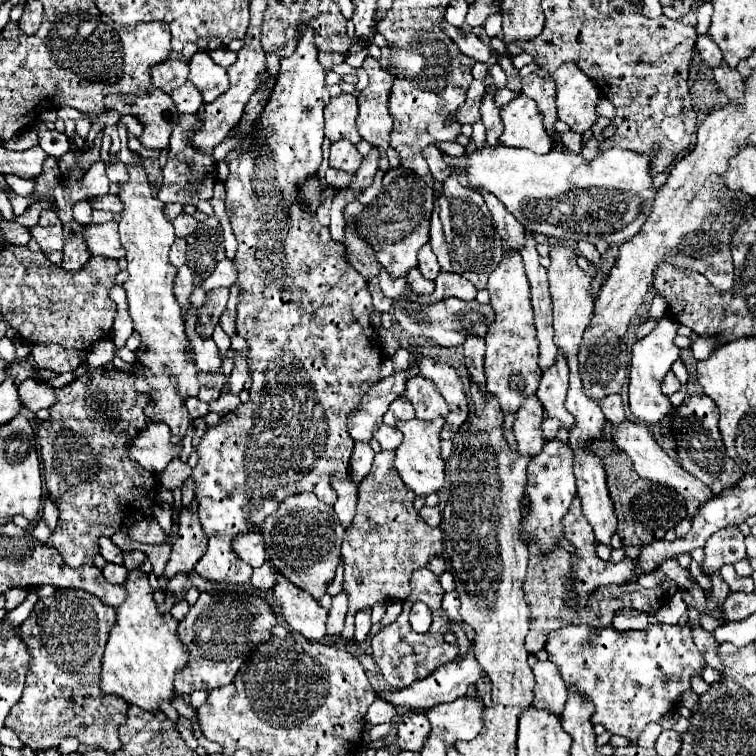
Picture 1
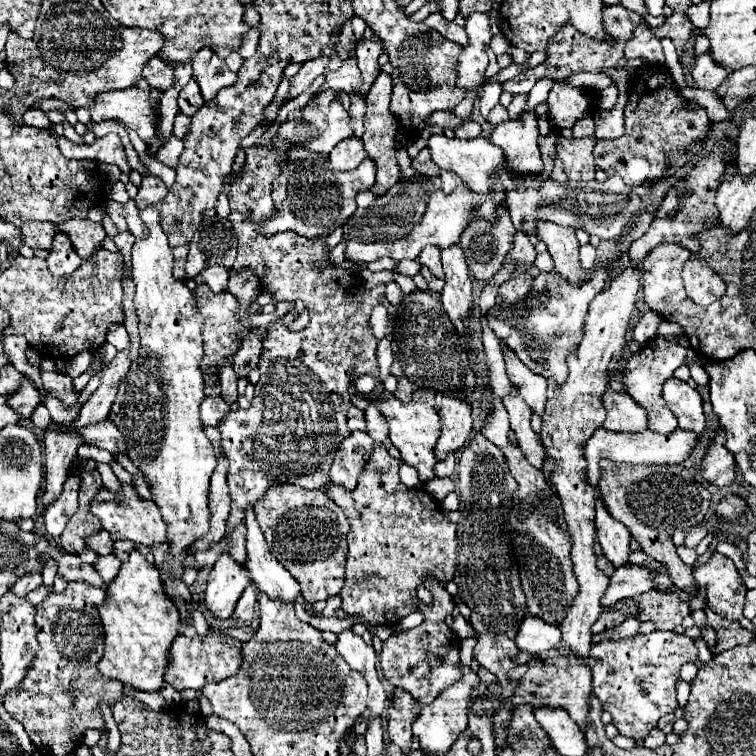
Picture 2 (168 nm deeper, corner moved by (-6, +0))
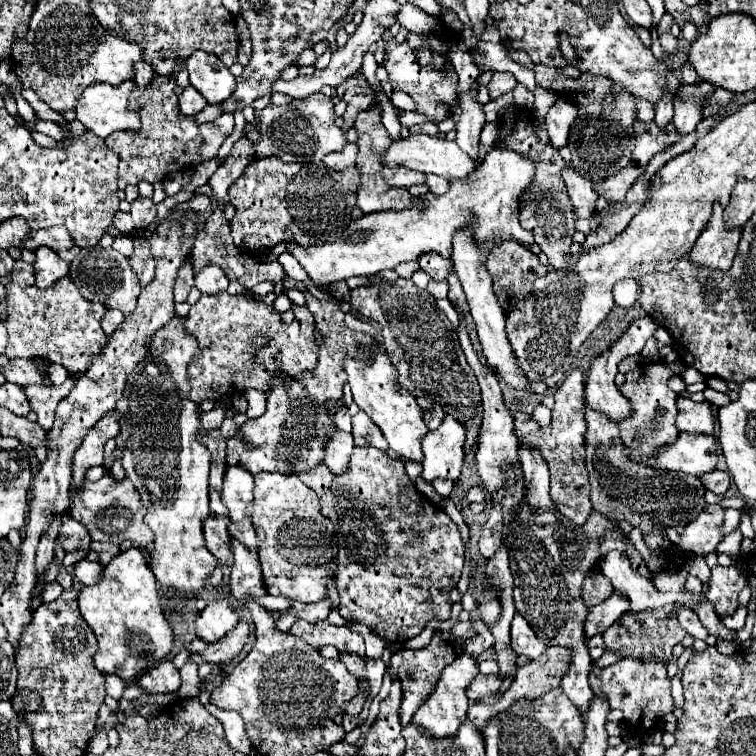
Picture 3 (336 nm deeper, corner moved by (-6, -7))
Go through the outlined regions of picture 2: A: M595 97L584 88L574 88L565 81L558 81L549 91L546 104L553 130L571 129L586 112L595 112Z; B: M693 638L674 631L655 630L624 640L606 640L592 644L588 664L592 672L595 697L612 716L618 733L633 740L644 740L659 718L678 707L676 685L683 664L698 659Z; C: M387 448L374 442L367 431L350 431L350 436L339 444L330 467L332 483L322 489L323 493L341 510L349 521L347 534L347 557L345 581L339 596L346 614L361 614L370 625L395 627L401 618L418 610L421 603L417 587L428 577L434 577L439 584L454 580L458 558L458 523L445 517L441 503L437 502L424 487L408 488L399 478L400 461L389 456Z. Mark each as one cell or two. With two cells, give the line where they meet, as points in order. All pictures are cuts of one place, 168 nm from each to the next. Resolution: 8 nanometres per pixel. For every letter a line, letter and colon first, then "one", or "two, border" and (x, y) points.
A: one
B: one
C: two, border (374, 442), (372, 451), (352, 489), (348, 490), (338, 483), (332, 483)

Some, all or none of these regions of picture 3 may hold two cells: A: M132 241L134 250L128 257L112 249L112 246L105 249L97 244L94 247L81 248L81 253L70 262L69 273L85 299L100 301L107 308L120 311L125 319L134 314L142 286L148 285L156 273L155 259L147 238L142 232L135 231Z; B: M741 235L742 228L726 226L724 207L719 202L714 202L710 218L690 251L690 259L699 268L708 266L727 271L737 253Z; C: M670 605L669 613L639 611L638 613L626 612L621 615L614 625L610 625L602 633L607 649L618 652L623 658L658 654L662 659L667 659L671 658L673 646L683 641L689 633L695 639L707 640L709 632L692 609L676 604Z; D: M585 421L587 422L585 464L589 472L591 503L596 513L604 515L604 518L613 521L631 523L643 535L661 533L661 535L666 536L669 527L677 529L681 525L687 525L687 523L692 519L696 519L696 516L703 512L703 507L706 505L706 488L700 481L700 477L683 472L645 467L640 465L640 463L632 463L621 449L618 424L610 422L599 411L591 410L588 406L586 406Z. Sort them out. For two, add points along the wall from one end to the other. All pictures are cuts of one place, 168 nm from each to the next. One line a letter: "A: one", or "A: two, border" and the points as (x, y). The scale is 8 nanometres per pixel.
A: two, border (128, 257), (128, 264), (138, 277), (141, 286)
B: one
C: two, border (677, 605), (675, 607), (676, 618), (688, 633)
D: one

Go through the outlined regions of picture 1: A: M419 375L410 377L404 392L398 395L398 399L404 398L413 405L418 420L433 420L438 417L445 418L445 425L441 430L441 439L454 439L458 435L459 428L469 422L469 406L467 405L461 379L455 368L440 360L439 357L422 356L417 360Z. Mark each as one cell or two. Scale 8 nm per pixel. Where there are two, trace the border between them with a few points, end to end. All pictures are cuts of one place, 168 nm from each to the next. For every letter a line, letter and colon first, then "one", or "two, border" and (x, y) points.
A: two, border (419, 375), (428, 378), (440, 393), (449, 408), (446, 417)

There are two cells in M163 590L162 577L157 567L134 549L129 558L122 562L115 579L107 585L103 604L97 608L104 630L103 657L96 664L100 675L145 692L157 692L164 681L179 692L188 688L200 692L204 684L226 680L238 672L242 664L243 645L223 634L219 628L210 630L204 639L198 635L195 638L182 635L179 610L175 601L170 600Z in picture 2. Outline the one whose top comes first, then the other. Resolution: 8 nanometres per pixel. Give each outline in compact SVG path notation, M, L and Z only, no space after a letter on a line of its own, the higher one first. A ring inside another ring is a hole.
M134 549L129 558L122 562L115 579L107 585L103 604L97 608L104 630L103 657L96 664L100 675L145 692L157 692L161 689L164 682L163 674L166 674L170 663L171 643L182 630L180 613L175 601L170 600L163 590L162 577L157 567L147 562L139 550Z
M219 628L210 630L204 639L198 635L189 638L180 634L171 643L170 663L163 679L179 692L188 688L200 692L204 684L226 680L238 672L242 664L242 649L238 640L226 636Z

